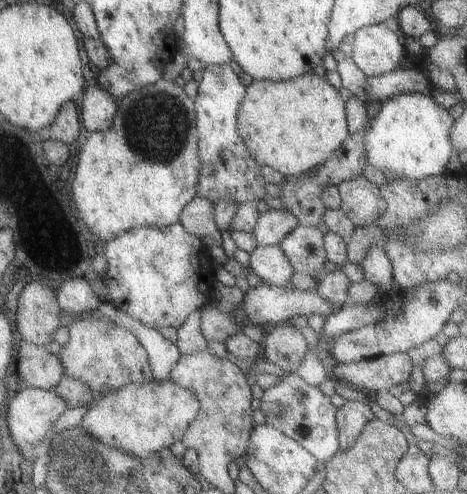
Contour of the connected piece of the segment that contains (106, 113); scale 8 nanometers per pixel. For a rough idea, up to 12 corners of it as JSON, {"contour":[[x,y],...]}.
{"contour":[[97,82],[81,93],[81,125],[105,131],[117,112],[115,101]]}

